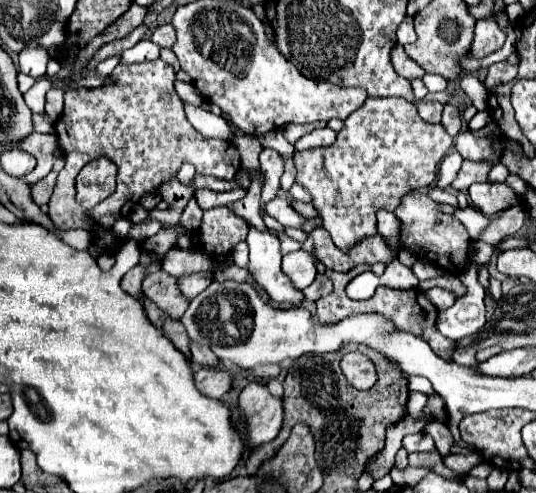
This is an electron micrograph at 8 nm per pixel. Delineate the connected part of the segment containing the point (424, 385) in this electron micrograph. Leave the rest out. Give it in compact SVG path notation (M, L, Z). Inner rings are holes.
M408 377L408 388L410 391L413 389L414 391L425 393L425 395L431 395L431 393L433 393L433 391L431 391L431 385L427 383L427 379L424 377Z

